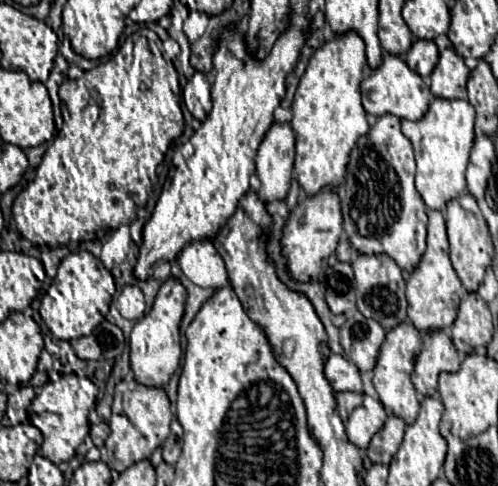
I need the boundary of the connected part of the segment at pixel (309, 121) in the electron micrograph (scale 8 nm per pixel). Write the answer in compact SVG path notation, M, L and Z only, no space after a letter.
M345 33L319 47L299 79L291 127L297 133L295 175L307 197L317 195L323 187L331 187L335 193L339 191L345 181L351 149L357 145L357 139L369 131L367 113L361 105L361 75L365 63L363 39L357 33Z

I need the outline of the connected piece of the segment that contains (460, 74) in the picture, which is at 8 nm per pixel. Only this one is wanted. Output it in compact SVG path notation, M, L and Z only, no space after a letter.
M447 47L441 51L439 63L431 73L431 91L433 95L441 95L441 99L465 99L465 83L469 79L469 67L463 57Z

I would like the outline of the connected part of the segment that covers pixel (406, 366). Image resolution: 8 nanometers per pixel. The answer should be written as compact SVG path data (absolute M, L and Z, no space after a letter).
M401 323L387 331L387 339L381 347L377 365L373 369L373 385L379 395L381 405L387 409L389 415L395 415L403 419L407 425L417 419L417 407L419 407L419 395L411 383L413 363L417 361L417 351L421 351L421 335L411 323Z

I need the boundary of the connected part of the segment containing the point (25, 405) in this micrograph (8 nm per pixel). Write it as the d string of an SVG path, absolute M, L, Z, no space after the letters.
M22 386L12 395L8 396L6 416L11 425L15 426L28 420L28 409L35 398L34 389Z

